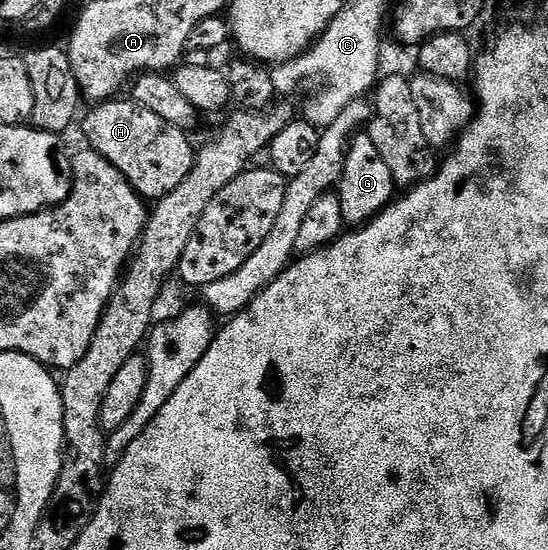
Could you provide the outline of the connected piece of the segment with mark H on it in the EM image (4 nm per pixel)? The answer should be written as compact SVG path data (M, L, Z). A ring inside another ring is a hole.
M132 99L96 104L83 121L88 146L110 161L147 201L163 199L177 189L195 164L196 150L184 128L177 127Z

